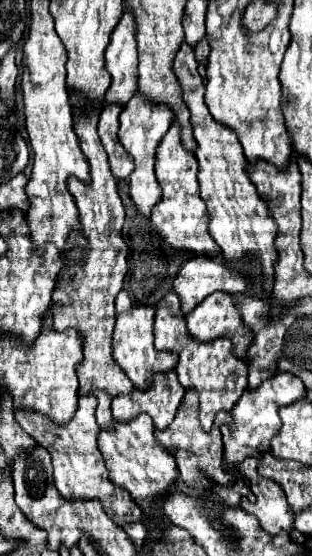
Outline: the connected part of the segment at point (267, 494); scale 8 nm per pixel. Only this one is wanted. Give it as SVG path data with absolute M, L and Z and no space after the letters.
M250 457L238 465L240 473L250 483L250 491L256 495L256 503L244 499L242 509L250 515L256 515L260 527L268 535L278 535L280 531L290 531L294 525L294 513L286 501L284 489L266 477L260 477L256 471L258 457Z

